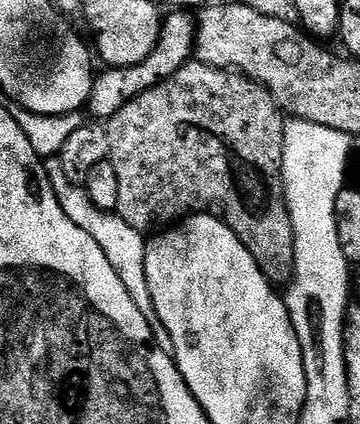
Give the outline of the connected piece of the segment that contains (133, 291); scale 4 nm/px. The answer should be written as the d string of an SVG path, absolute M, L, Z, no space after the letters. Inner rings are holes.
M58 157L44 158L43 168L53 185L53 193L57 195L61 209L65 211L66 219L70 221L72 227L85 229L85 233L89 237L93 237L96 248L103 253L103 258L109 261L109 265L113 269L117 269L119 283L125 285L127 298L133 301L133 305L137 309L141 309L141 317L145 317L145 321L149 321L149 329L153 333L155 344L162 351L171 351L169 329L165 329L165 325L161 325L161 317L157 317L157 309L153 309L153 297L149 293L149 281L145 277L147 243L144 232L133 229L133 225L126 223L118 213L99 209L87 196L87 192L82 186L72 183L70 177L65 173L65 169L61 169L61 161Z

